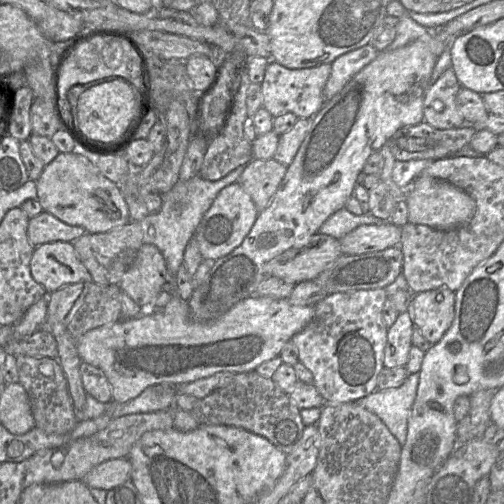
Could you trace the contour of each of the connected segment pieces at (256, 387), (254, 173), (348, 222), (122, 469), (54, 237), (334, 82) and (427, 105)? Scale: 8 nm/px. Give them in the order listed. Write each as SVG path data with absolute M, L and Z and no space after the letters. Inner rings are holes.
M255 370L236 373L229 385L213 391L200 400L198 399L197 404L189 413L200 425L233 426L263 436L286 455L291 453L297 446L305 427L300 416L300 410L290 402L288 393L281 390L271 378L264 378Z
M274 158L252 160L245 166L237 182L251 197L256 208L262 211L269 205L286 171L287 166Z
M343 207L333 213L319 228L319 233L340 239L358 226L383 224L380 218L373 216L370 212L355 215Z
M128 458L107 460L86 474L83 482L91 489L111 490L131 480L131 463Z
M43 211L30 218L27 228L29 242L34 246L55 241L72 242L86 233L79 226L71 226Z
M368 44L336 58L331 63L330 76L323 89L324 101L332 99L339 93L378 54L379 52L371 44Z
M452 67L442 73L425 95L423 102L423 121L440 130L464 126L465 119L456 104L460 83Z

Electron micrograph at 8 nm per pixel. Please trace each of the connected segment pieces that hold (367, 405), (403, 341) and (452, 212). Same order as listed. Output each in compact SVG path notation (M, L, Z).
M419 372L410 373L400 387L377 389L354 403L377 415L403 445L407 438L408 417L418 384Z
M410 311L399 313L394 324L387 329L383 365L386 368L405 367L412 344L414 324Z
M420 174L406 189L408 222L427 225L438 230L449 230L468 224L476 211L475 201L465 191L447 181Z

